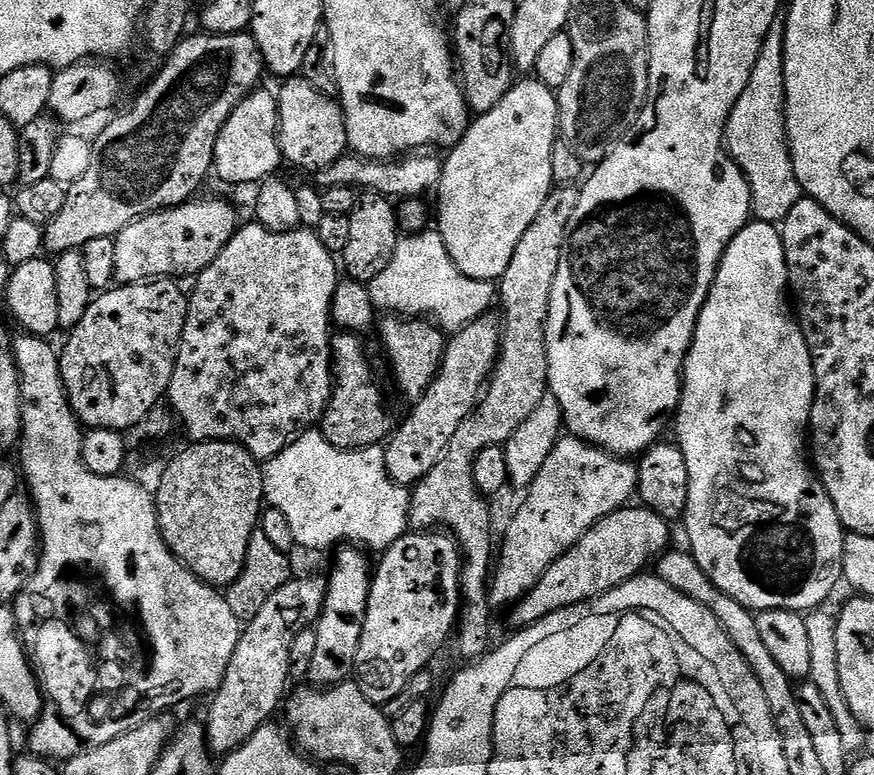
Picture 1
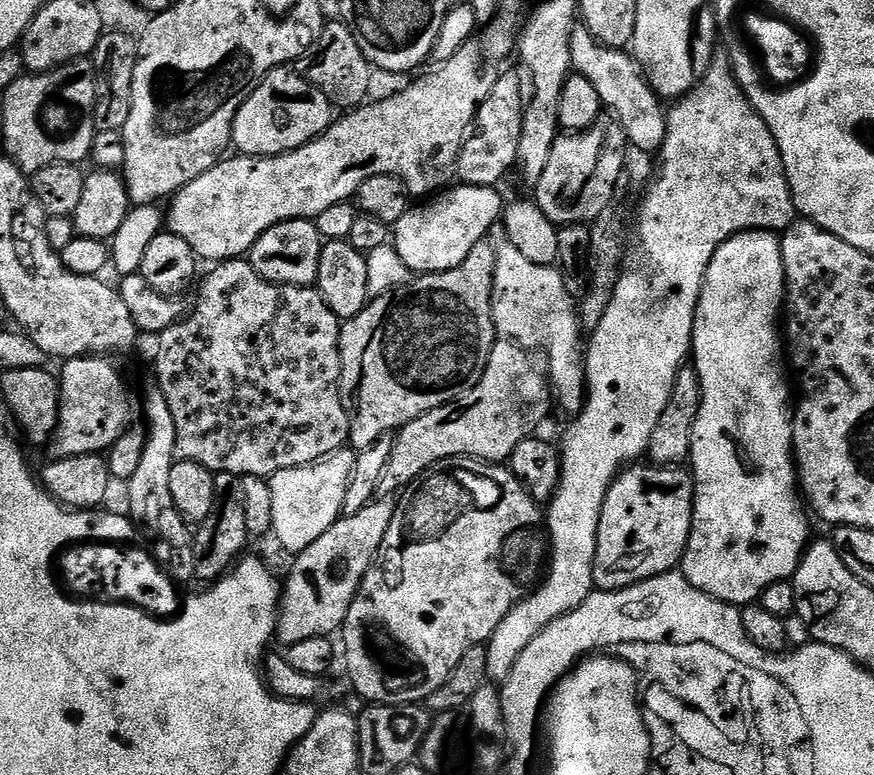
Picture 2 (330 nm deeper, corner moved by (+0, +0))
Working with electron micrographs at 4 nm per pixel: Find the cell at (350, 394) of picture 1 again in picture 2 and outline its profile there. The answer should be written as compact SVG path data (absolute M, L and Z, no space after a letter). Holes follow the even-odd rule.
M481 242L474 246L473 252L457 268L448 272L434 272L420 274L401 288L394 288L391 292L375 297L365 306L353 320L343 321L340 330L340 394L344 397L344 409L348 415L348 444L356 452L374 446L374 442L383 436L392 436L406 427L410 422L422 418L430 410L441 408L447 404L454 404L461 396L465 396L482 378L486 366L490 362L492 347L496 345L498 333L494 319L494 281L496 279L496 249L488 242Z

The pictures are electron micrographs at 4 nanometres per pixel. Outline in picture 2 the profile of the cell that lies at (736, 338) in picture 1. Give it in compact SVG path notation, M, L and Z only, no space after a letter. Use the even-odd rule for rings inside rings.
M740 232L736 236L726 241L722 246L718 246L718 250L714 254L714 258L710 262L710 266L706 270L706 278L702 286L702 294L700 301L696 307L696 321L694 322L694 330L692 331L692 350L691 359L694 361L694 367L698 378L700 379L700 409L698 410L698 418L692 427L692 454L690 457L690 475L694 481L694 495L692 497L692 529L690 530L690 538L688 546L684 550L684 559L682 561L682 574L692 584L693 588L702 590L707 596L713 596L716 600L720 600L723 604L735 604L737 606L747 606L753 602L759 601L762 593L772 585L782 582L783 580L791 581L796 575L798 566L804 559L804 550L809 547L810 535L808 536L808 516L805 501L802 499L801 493L798 491L798 469L794 463L794 449L792 447L792 412L790 411L790 400L788 404L788 376L784 373L784 364L786 368L786 352L782 347L782 332L776 329L776 323L781 323L782 309L786 304L786 289L784 287L784 263L782 262L782 254L780 253L780 241L775 232Z

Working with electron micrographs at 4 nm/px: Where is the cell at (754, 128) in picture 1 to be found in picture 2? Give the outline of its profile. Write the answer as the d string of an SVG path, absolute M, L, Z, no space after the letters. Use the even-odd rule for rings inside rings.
M717 50L712 53L712 61L706 70L706 74L696 83L695 88L688 93L687 96L677 99L673 108L667 109L668 133L664 139L664 147L658 153L660 159L660 169L656 172L656 177L652 180L652 185L644 192L644 201L640 204L640 213L637 214L636 220L634 216L634 236L640 239L640 265L637 268L630 267L620 273L620 281L614 290L613 301L606 309L606 314L599 322L598 328L594 330L586 342L586 355L584 358L584 370L586 373L586 399L584 407L575 413L572 425L564 432L564 441L559 441L560 449L560 485L556 487L556 492L552 499L546 504L546 523L548 525L548 539L550 541L550 567L547 569L546 575L543 577L542 583L531 594L525 595L523 599L517 602L510 610L510 614L506 614L506 618L502 618L502 622L498 622L498 630L494 630L494 634L487 642L486 666L488 667L488 679L492 682L503 682L510 674L510 670L514 666L514 662L518 662L518 658L522 654L522 650L526 650L526 646L530 646L530 642L534 642L534 638L538 638L538 634L542 634L542 630L546 630L546 626L550 626L550 622L554 622L558 618L565 616L567 612L572 612L578 606L589 603L591 592L594 592L594 581L596 578L596 547L598 546L598 526L604 518L604 503L606 502L606 494L612 490L612 485L617 483L618 477L629 466L635 465L639 456L643 457L650 446L650 434L654 434L654 426L658 426L658 418L662 418L662 410L666 410L666 402L670 402L670 394L676 385L676 379L680 373L680 369L685 367L686 361L689 359L692 350L692 331L694 330L694 322L696 321L696 307L700 301L702 294L702 286L706 278L706 270L710 266L710 262L714 258L714 254L718 250L718 246L722 246L731 236L736 236L740 232L775 232L783 234L787 228L796 223L798 213L794 202L792 201L792 191L788 185L788 179L784 173L782 166L782 154L778 150L778 142L774 138L774 134L770 134L770 126L766 126L766 122L754 110L754 106L748 100L747 94L740 89L740 84L736 81L736 76L732 72L732 63L728 57L727 51Z

